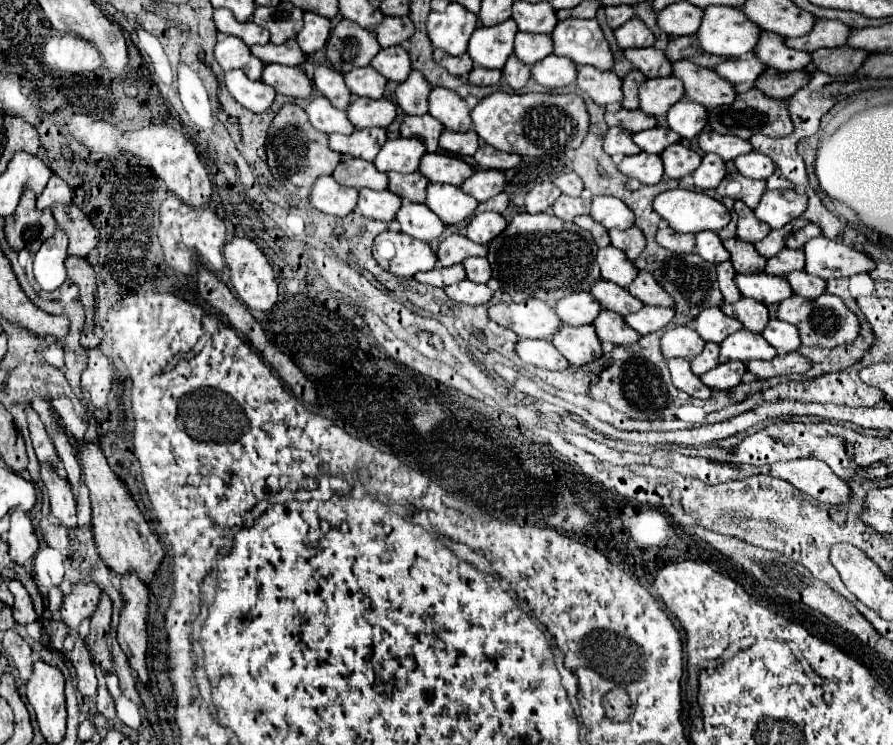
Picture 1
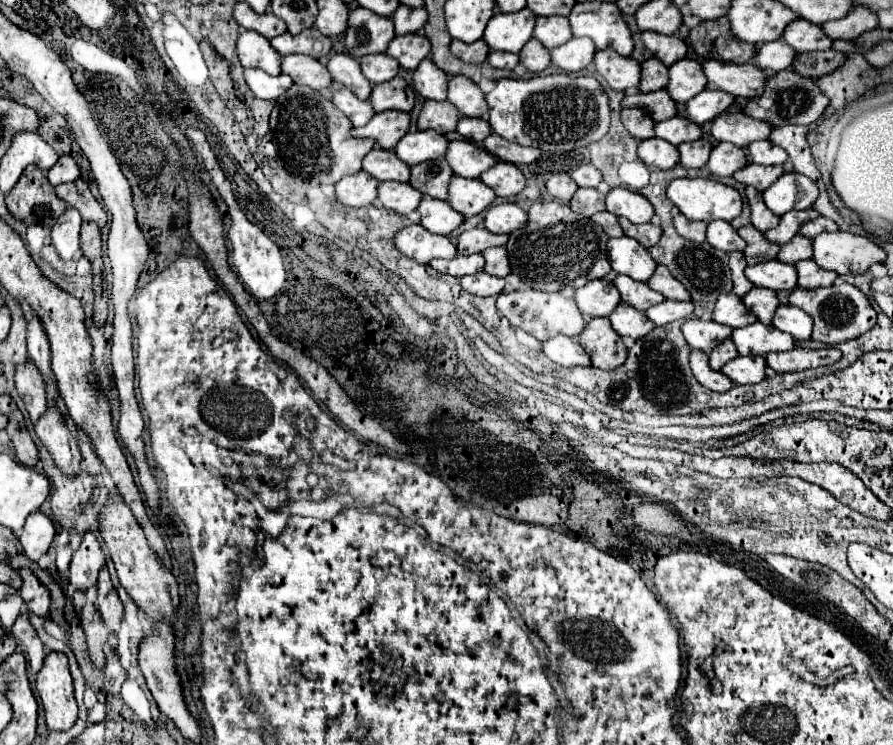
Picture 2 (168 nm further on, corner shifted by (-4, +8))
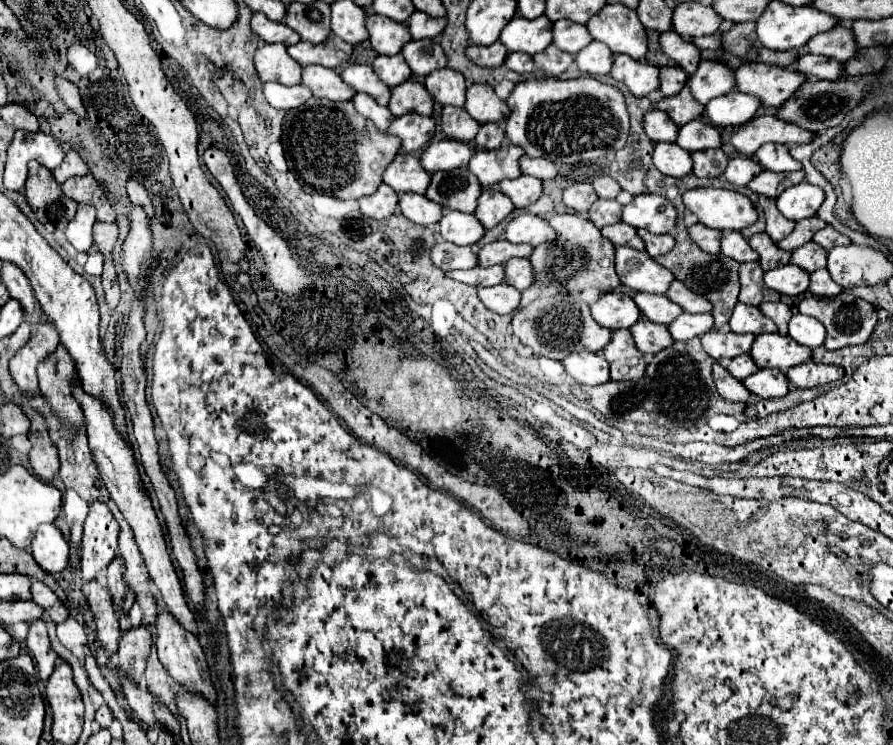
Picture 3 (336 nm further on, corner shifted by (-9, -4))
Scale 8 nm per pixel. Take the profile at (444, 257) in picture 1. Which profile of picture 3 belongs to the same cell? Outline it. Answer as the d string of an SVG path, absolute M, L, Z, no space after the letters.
M497 240L491 244L485 244L483 248L479 248L477 252L477 264L479 266L495 266L495 264L503 264L513 256L529 256L533 250L533 246L529 244L511 244L507 240Z

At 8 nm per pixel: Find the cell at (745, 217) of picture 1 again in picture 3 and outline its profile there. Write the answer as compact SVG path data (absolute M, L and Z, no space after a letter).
M759 196L759 206L761 206L763 212L765 212L765 220L767 220L765 232L769 234L769 238L771 238L773 242L783 240L783 238L793 230L795 222L787 220L787 218L777 210L775 200L771 200L771 198L767 198L767 196Z

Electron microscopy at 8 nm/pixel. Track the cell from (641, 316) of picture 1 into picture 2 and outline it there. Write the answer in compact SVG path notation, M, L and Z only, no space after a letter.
M664 300L658 306L652 306L650 310L646 310L646 316L656 324L656 326L664 326L676 320L686 320L690 318L694 312L694 304L692 302L676 302L676 300Z

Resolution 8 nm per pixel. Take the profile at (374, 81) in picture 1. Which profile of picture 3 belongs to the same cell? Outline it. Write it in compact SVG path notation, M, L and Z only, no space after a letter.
M401 54L377 56L373 62L373 70L379 76L379 80L383 84L387 84L389 88L399 86L403 80L409 80L409 76L411 76L411 70L409 70L409 66Z

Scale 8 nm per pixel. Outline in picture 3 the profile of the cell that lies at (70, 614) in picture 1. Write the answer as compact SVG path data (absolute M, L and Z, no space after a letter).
M95 502L83 526L81 574L83 582L91 582L115 558L119 524L103 502Z

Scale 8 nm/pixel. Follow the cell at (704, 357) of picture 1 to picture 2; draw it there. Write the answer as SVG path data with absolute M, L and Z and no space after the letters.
M728 338L728 340L724 340L722 344L718 344L718 346L710 352L710 366L712 366L714 370L720 370L724 364L728 364L730 360L734 360L734 358L738 358L738 356L740 356L740 354L738 354L734 342Z

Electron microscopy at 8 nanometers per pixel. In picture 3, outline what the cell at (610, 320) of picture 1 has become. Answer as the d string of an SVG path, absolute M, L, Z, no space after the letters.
M639 318L639 322L635 326L631 326L629 330L631 330L635 346L643 354L647 354L647 352L655 354L655 352L659 352L659 350L663 350L663 348L667 348L667 346L673 344L673 338L671 338L667 326L653 324L647 318Z

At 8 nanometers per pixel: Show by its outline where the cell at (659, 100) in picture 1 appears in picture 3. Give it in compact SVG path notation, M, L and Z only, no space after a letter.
M699 62L697 72L687 78L687 86L693 98L705 106L709 100L733 90L733 70L719 62Z

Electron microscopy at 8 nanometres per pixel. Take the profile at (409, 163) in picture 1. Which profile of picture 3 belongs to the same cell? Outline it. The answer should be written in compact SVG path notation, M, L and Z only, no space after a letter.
M439 140L439 142L431 142L423 150L419 160L423 168L431 174L437 170L453 170L453 168L467 166L473 154L475 150L469 144L463 144L457 140Z

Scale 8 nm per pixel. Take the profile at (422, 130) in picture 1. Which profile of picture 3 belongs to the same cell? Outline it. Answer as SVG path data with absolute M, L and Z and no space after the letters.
M445 106L441 114L441 132L459 142L471 142L479 130L479 124L463 110L455 106Z

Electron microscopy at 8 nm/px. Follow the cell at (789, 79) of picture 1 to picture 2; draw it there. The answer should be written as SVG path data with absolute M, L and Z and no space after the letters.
M826 50L826 52L810 52L810 54L798 54L794 68L798 74L802 76L810 76L810 78L820 78L826 76L830 72L834 72L836 68L840 68L846 62L846 54L836 52L836 50Z

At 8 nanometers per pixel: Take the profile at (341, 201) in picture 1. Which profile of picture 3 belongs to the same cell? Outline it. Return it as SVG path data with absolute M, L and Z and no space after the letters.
M381 184L375 194L363 196L359 200L361 214L375 220L389 218L395 212L395 206L397 206L397 194L387 184Z

